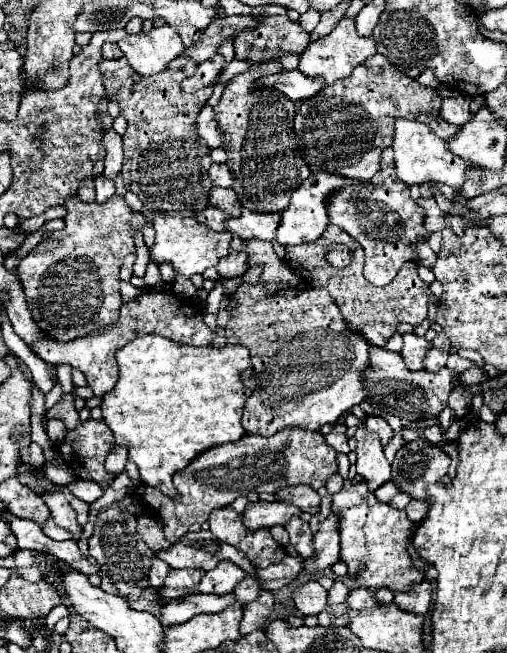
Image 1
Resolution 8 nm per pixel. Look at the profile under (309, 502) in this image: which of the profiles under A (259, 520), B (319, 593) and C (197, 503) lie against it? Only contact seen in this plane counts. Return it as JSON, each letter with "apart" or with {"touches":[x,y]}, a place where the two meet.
{"A":{"touches":[292,504]},"B":"apart","C":{"touches":[296,485]}}

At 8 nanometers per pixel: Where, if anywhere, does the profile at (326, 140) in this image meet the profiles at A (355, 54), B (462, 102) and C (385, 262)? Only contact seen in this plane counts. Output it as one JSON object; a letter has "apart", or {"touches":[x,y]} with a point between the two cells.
{"A":{"touches":[351,72]},"B":{"touches":[441,106]},"C":{"touches":[380,165]}}

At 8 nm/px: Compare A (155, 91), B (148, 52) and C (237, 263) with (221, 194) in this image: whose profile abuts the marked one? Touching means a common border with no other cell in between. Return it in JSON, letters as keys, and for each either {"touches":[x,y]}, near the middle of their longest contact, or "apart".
{"A":{"touches":[209,196]},"B":"apart","C":"apart"}

